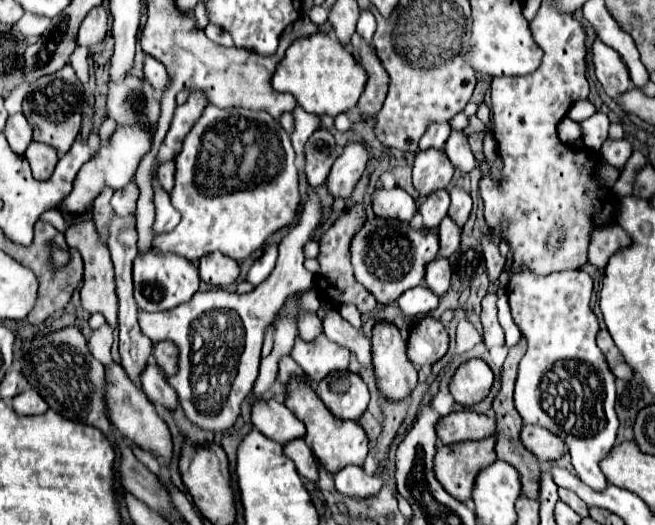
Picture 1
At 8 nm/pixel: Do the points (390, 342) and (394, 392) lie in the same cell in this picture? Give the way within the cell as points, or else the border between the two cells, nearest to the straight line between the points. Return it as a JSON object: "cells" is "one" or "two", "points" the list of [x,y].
{"cells":"one","points":[[392,367]]}

